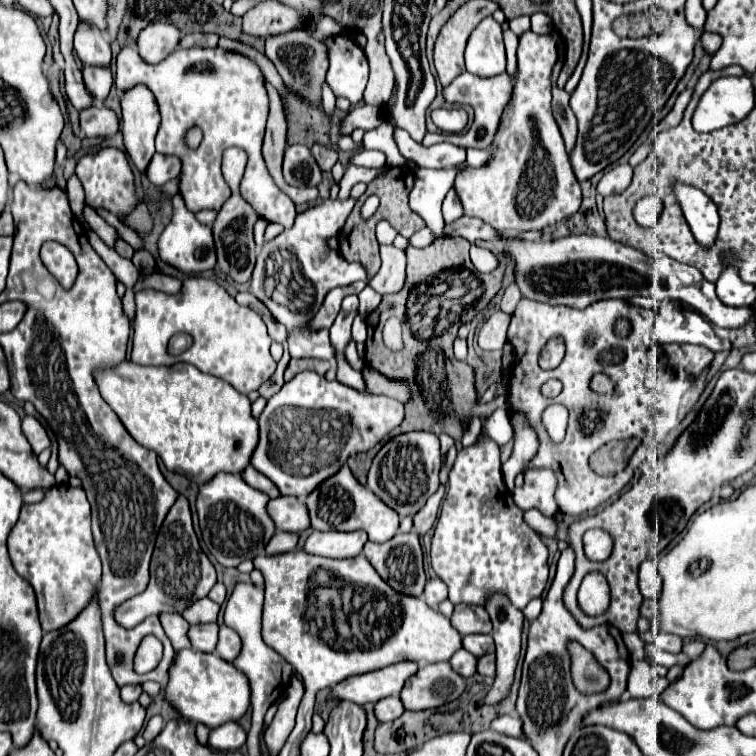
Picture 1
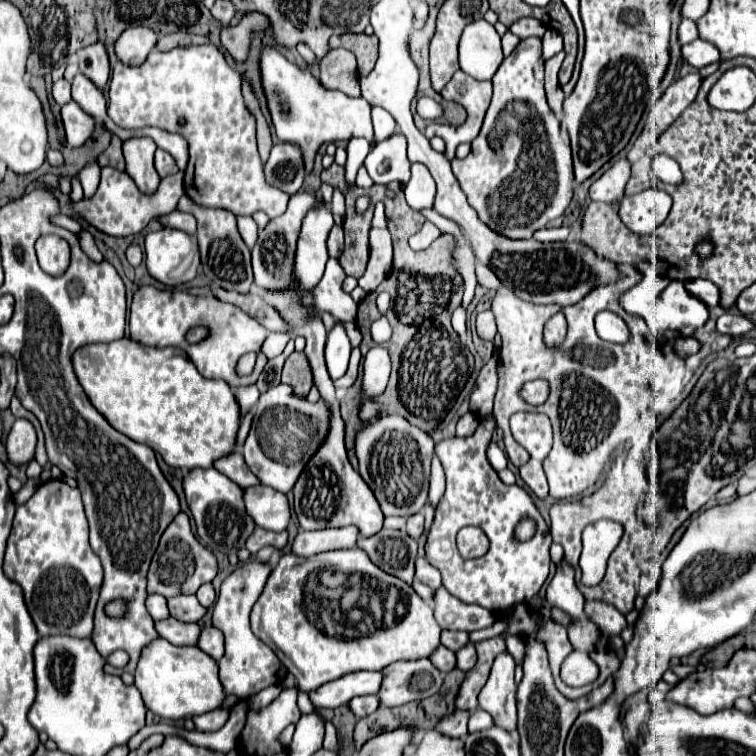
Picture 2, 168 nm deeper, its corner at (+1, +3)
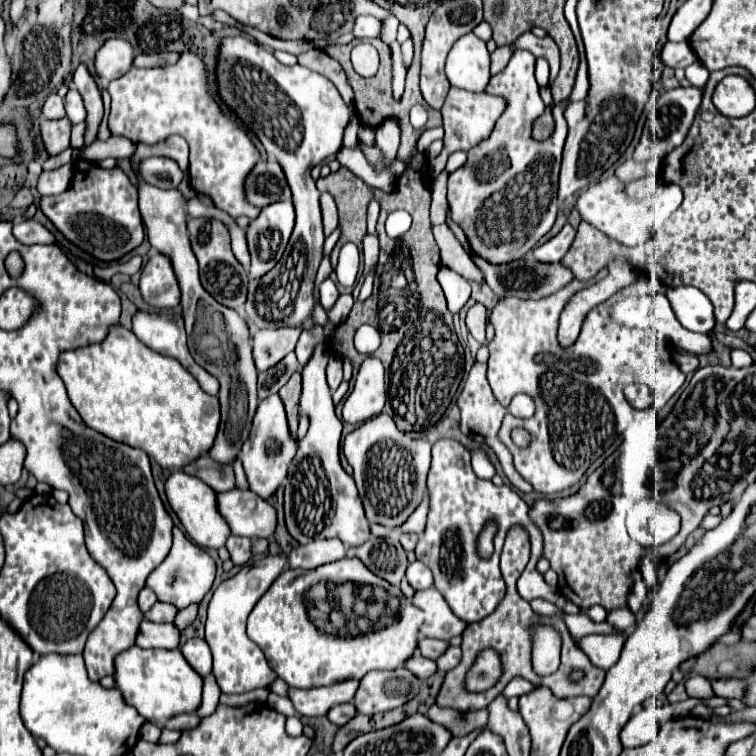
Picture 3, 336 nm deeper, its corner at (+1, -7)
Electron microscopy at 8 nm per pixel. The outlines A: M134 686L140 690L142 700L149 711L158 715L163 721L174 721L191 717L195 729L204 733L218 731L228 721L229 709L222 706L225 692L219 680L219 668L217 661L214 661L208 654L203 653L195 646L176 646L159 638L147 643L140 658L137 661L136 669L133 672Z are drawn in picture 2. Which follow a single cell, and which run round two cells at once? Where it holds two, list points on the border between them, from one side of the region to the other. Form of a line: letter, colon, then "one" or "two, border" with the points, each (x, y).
A: two, border (221, 706), (206, 712), (191, 717)

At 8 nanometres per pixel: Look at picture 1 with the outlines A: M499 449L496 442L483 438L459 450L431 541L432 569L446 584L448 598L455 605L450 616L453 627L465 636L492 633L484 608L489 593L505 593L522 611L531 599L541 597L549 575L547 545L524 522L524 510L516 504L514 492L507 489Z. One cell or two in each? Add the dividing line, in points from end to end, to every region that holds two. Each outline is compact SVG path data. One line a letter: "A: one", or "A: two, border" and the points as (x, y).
A: two, border (455, 605), (457, 603), (483, 605)

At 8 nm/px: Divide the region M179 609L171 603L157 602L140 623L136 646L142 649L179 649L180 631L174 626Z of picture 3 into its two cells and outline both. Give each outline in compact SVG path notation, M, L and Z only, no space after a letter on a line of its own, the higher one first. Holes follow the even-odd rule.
M157 602L150 612L145 614L145 618L152 622L174 624L178 613L179 609L172 606L171 603Z
M145 618L140 623L136 646L142 649L179 649L180 635L173 624L152 622Z

